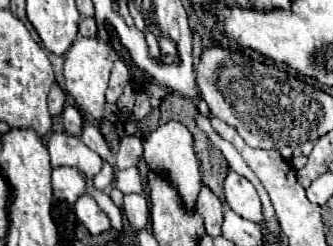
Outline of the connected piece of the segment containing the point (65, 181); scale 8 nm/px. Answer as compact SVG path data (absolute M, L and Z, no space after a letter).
M58 167L52 171L52 191L57 200L66 201L73 207L84 189L84 179L76 167Z

